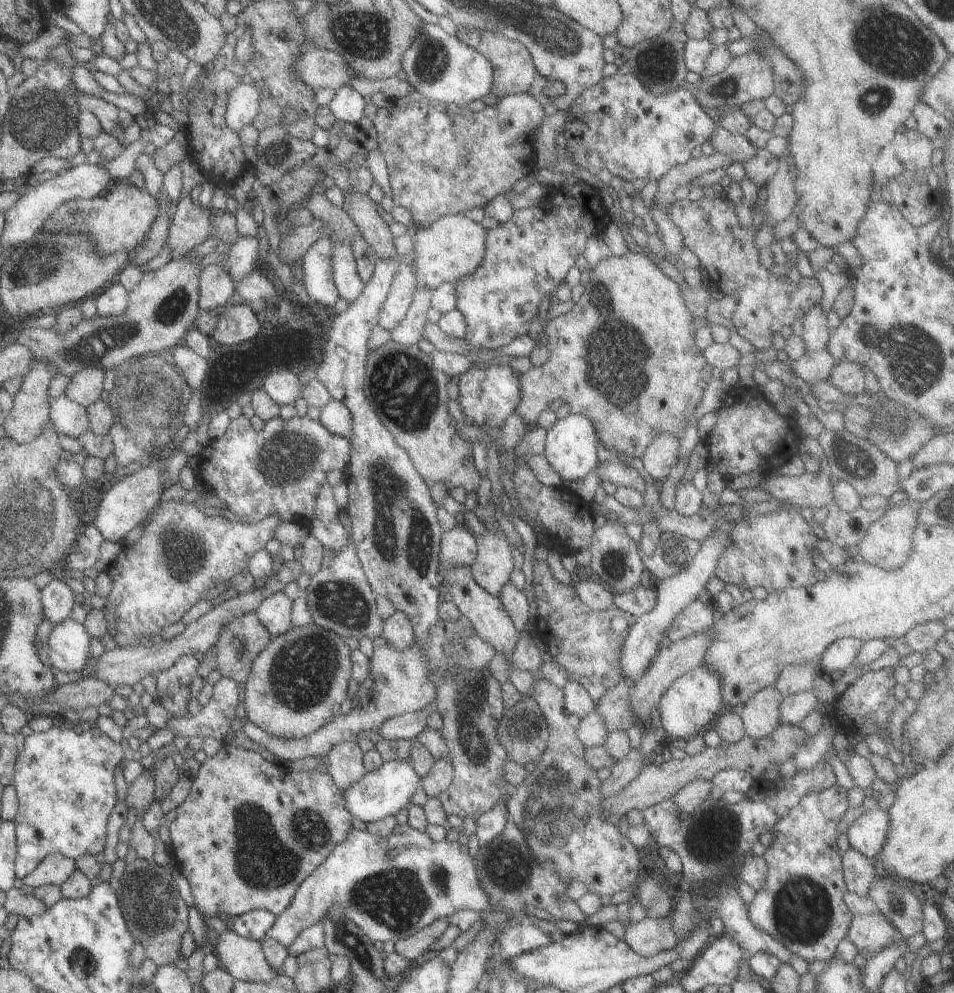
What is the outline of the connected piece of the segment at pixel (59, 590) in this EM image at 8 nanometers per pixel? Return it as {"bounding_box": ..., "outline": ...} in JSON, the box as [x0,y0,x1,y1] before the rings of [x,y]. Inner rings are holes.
{"bounding_box":[39,576,78,625],"outline":[[[59,576],[40,591],[39,597],[41,615],[44,619],[53,622],[53,625],[67,619],[73,606],[78,602],[77,594],[70,590],[63,578]]]}

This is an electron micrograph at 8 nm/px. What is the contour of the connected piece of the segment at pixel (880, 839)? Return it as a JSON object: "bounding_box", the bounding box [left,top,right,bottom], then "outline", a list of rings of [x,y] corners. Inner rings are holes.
{"bounding_box":[846,809,889,860],"outline":[[[866,809],[846,830],[849,847],[862,856],[875,860],[884,846],[889,831],[889,816],[885,810]]]}

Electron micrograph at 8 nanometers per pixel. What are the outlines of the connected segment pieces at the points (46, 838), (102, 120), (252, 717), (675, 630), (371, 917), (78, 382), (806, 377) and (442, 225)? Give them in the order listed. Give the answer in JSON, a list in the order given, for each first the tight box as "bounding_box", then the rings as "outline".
[{"bounding_box":[11,723,123,879],"outline":[[[92,723],[71,730],[51,726],[45,732],[29,734],[24,738],[23,749],[17,754],[11,785],[18,808],[13,816],[16,856],[13,873],[23,879],[50,853],[77,858],[102,852],[106,838],[106,821],[117,803],[113,770],[123,760],[123,750]]]},{"bounding_box":[72,88,123,139],"outline":[[[76,88],[73,89],[72,92],[76,106],[79,109],[90,111],[97,118],[102,133],[112,134],[115,139],[122,136],[123,129],[118,127],[118,108],[104,102],[98,96],[95,97],[78,92]]]},{"bounding_box":[243,622,351,739],"outline":[[[313,622],[301,627],[292,626],[284,634],[271,637],[270,642],[250,665],[243,688],[244,717],[265,734],[277,739],[293,739],[316,732],[339,715],[340,704],[346,700],[351,652],[337,634],[324,630]]]},{"bounding_box":[664,600,717,642],"outline":[[[698,600],[692,601],[673,618],[664,636],[674,642],[705,631],[712,626],[717,615],[717,610],[712,604],[703,605]]]},{"bounding_box":[263,823,489,948],"outline":[[[397,823],[391,834],[385,837],[351,828],[345,839],[297,886],[291,903],[276,916],[274,924],[263,937],[287,948],[305,928],[318,926],[330,907],[336,905],[340,905],[345,918],[357,926],[371,943],[390,940],[394,944],[457,910],[466,909],[484,915],[489,910],[488,897],[480,888],[466,846],[445,839],[433,841],[425,830],[410,828],[406,823]]]},{"bounding_box":[63,366,104,408],"outline":[[[89,366],[70,376],[69,383],[63,395],[72,402],[85,408],[98,400],[102,392],[104,371],[101,368]]]},{"bounding_box":[790,350,837,381],"outline":[[[827,350],[806,351],[803,356],[797,358],[790,365],[795,376],[802,381],[821,381],[830,374],[831,368],[837,362]]]},{"bounding_box":[407,213,486,291],"outline":[[[466,213],[444,215],[425,228],[411,230],[413,250],[407,255],[412,258],[416,287],[433,291],[441,283],[454,284],[474,272],[483,259],[486,232],[480,223],[467,218]]]}]

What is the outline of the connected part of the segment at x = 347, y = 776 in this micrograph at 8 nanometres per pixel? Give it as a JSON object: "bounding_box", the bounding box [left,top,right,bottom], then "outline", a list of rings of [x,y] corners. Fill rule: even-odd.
{"bounding_box":[324,740,366,792],"outline":[[[355,740],[336,743],[324,758],[325,773],[340,792],[366,772],[362,764],[361,750]]]}

